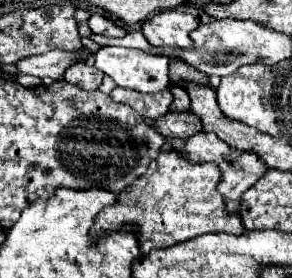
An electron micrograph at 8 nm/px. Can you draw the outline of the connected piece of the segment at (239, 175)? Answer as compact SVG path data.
M198 132L194 136L190 136L184 144L184 148L178 152L180 158L186 158L190 164L216 164L220 168L220 182L218 182L218 192L222 194L224 198L224 204L226 204L226 212L230 214L238 214L238 208L240 208L240 196L268 170L266 164L262 164L262 160L258 160L256 154L252 152L238 152L238 150L232 150L224 140L218 140L218 136L214 136L212 132Z

